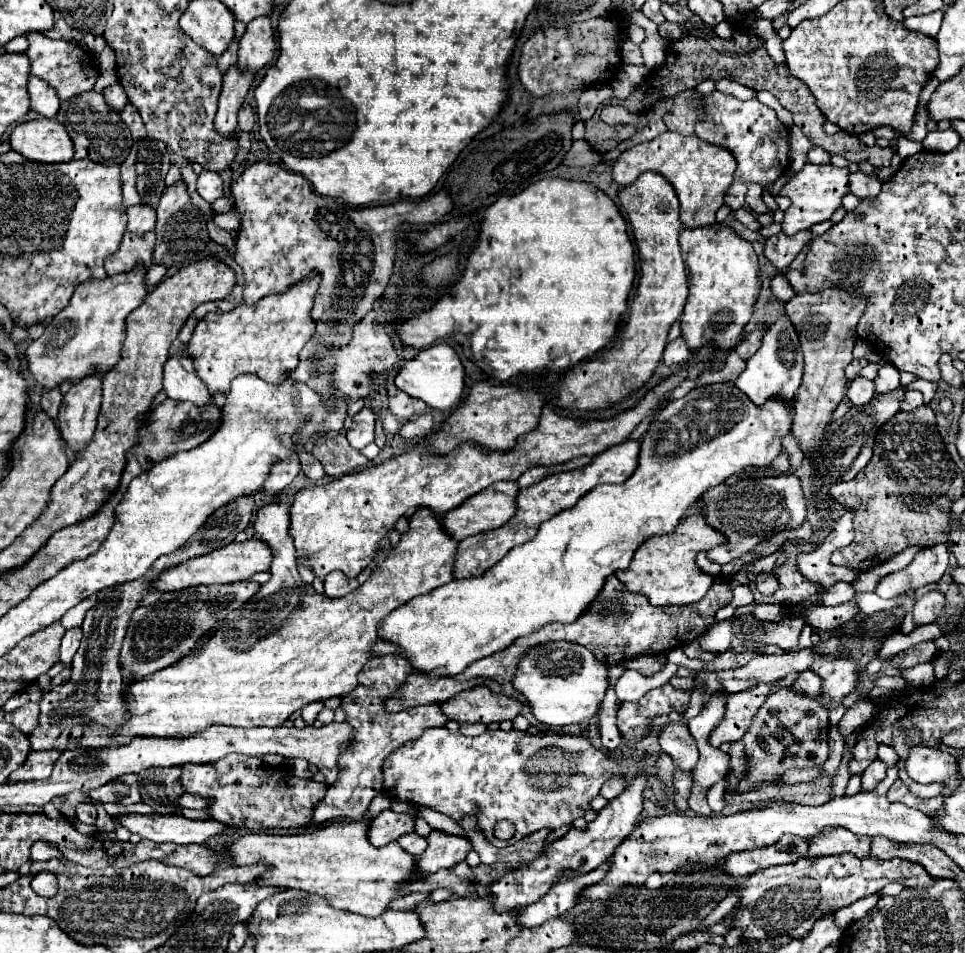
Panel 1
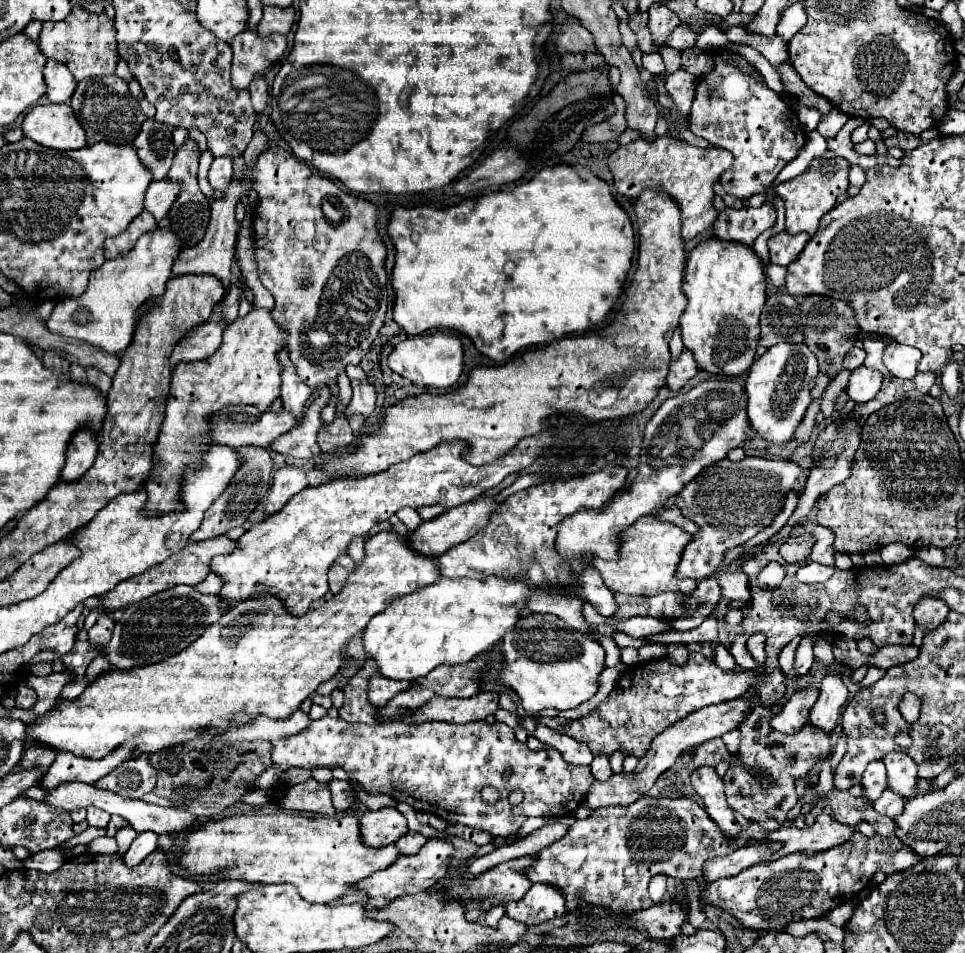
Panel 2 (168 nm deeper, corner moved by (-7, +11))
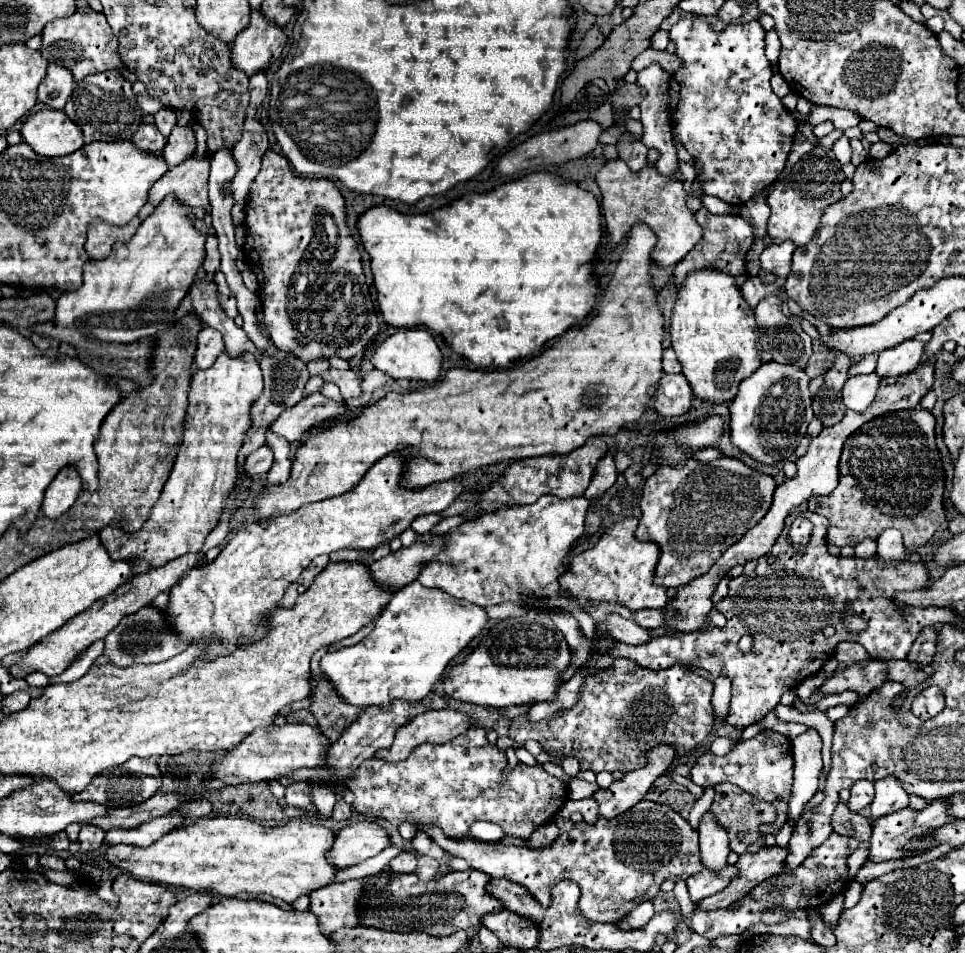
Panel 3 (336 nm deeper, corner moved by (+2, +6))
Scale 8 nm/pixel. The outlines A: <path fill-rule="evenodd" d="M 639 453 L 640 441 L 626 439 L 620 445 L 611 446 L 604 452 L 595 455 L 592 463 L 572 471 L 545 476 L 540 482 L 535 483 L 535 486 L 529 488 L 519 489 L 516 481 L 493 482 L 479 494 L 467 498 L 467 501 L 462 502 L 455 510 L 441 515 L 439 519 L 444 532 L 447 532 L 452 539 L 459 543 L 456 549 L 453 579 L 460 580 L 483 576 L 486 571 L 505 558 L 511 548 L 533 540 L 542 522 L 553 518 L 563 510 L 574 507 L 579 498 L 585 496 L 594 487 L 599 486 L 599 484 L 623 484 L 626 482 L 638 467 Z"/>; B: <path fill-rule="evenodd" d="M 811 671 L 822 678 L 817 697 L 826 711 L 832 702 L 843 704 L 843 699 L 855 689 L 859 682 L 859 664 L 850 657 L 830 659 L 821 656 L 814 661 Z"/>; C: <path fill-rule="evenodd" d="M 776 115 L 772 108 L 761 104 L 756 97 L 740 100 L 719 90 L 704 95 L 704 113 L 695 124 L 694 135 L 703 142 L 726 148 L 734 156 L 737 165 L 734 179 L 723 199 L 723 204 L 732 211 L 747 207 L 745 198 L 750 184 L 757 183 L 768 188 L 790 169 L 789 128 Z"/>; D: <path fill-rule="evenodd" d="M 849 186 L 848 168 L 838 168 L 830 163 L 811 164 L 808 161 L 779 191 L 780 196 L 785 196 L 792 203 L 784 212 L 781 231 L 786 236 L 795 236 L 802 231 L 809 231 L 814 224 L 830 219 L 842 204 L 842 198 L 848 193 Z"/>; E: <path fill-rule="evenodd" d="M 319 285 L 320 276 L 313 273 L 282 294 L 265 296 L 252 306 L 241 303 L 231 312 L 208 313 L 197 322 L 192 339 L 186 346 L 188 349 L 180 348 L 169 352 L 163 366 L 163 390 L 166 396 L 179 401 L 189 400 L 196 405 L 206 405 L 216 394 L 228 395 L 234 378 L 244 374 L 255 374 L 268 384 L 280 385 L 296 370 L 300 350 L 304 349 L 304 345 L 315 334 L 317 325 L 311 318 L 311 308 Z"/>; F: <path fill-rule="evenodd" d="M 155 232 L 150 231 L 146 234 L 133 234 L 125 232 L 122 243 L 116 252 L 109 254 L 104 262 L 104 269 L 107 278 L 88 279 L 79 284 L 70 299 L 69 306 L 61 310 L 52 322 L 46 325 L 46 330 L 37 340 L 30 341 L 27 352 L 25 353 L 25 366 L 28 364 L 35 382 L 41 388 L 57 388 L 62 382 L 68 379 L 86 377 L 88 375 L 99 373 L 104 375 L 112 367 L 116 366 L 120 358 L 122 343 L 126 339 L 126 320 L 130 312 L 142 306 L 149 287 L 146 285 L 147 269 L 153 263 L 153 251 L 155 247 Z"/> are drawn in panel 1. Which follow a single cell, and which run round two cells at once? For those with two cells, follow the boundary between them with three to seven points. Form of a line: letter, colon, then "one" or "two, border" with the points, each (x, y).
A: two, border (519, 489), (516, 495), (515, 511), (504, 523), (488, 531), (472, 534), (459, 543)
B: one
C: one
D: one
E: two, border (187, 350), (186, 352), (192, 362), (193, 369), (197, 377), (206, 386), (211, 399)
F: two, border (147, 268), (142, 263), (139, 263), (127, 272), (107, 276)

